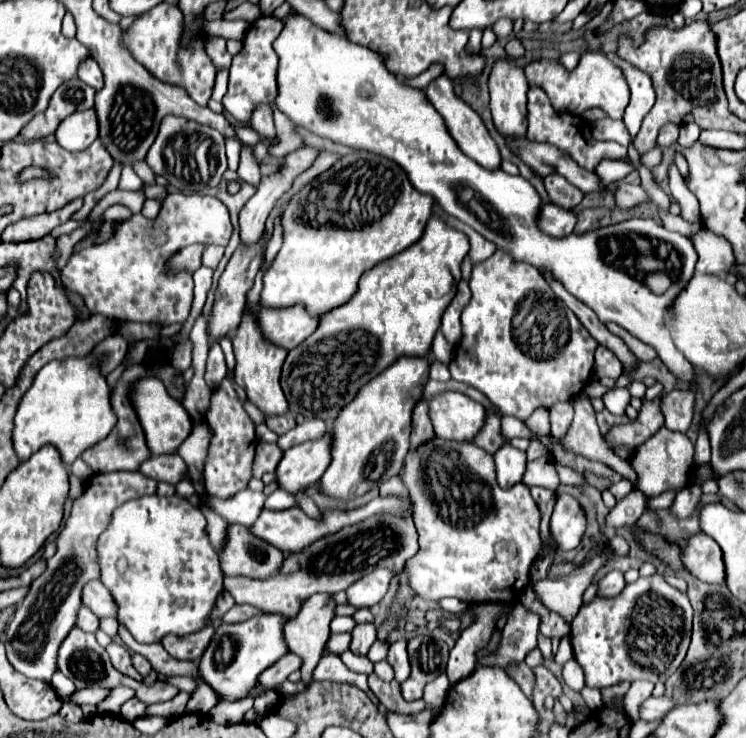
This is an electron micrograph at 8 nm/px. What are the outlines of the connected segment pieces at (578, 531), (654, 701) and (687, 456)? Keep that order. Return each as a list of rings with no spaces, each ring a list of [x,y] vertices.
[[[560,494],[556,498],[556,506],[550,518],[550,534],[556,542],[556,548],[558,550],[576,548],[582,540],[584,528],[586,528],[584,510],[572,496]]]
[[[648,698],[646,702],[642,702],[640,706],[640,718],[646,722],[654,722],[658,718],[664,718],[664,714],[668,714],[668,710],[672,710],[672,700],[670,698]]]
[[[660,428],[644,446],[640,446],[630,458],[630,466],[634,468],[638,482],[636,488],[646,496],[658,496],[668,490],[682,490],[688,486],[694,470],[694,444],[682,432],[672,432],[668,428]]]

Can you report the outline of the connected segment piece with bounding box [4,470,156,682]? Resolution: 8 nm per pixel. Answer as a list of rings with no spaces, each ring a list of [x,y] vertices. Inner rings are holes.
[[[106,472],[94,474],[86,482],[86,490],[76,498],[72,514],[66,520],[64,530],[58,536],[58,550],[48,560],[48,568],[40,574],[26,594],[24,602],[16,608],[12,622],[6,628],[4,646],[10,664],[24,676],[50,682],[58,670],[58,648],[76,622],[76,612],[82,606],[80,590],[84,582],[98,578],[100,568],[96,566],[96,538],[108,526],[112,512],[126,500],[140,498],[156,492],[156,480],[146,478],[140,472]]]

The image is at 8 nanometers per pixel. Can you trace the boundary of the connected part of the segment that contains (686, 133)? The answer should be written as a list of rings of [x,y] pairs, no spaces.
[[[694,122],[692,124],[684,124],[684,126],[680,126],[678,144],[682,148],[690,148],[690,146],[696,144],[698,136],[700,136],[700,126],[696,126]]]

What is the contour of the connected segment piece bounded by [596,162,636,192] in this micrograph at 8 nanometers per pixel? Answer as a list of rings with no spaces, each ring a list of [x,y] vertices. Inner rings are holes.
[[[602,162],[596,168],[596,174],[600,178],[600,192],[606,192],[606,188],[610,188],[614,182],[626,178],[630,172],[634,172],[634,164],[630,162]]]

